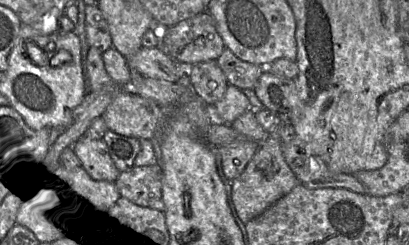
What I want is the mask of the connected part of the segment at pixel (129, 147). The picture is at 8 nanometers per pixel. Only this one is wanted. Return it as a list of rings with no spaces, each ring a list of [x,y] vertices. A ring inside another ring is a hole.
[[[107,130],[101,139],[106,143],[109,154],[120,173],[134,166],[134,160],[141,149],[139,139],[122,136],[111,130]]]

